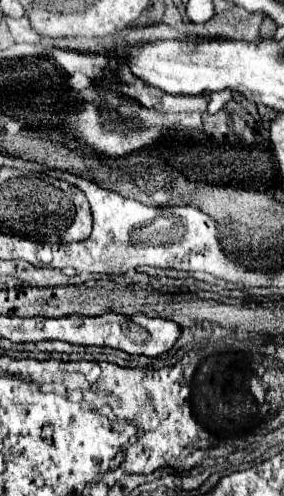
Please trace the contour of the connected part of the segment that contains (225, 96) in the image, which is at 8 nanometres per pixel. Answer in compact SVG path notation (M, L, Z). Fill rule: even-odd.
M212 92L208 96L208 112L216 114L218 110L224 108L224 104L232 98L232 92Z

